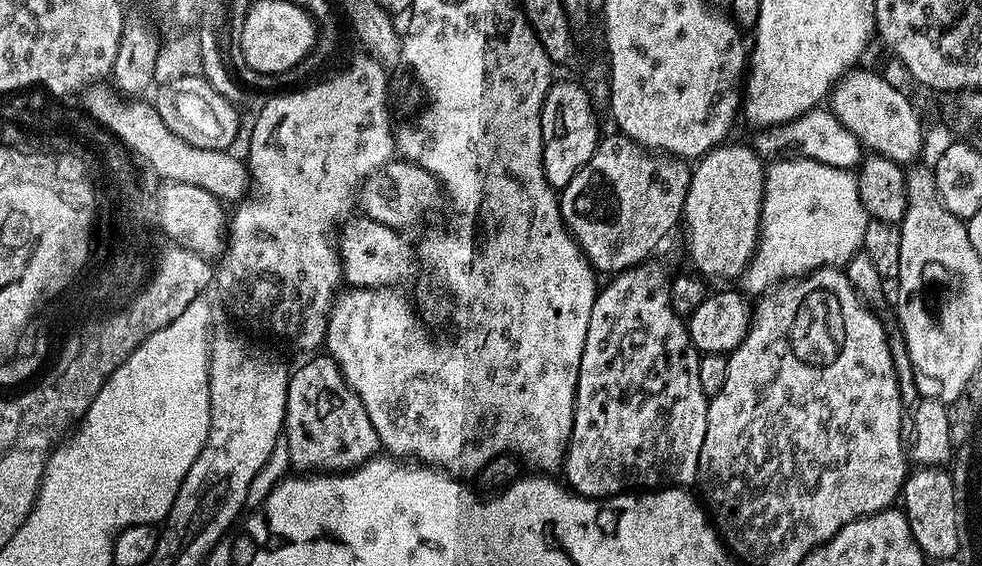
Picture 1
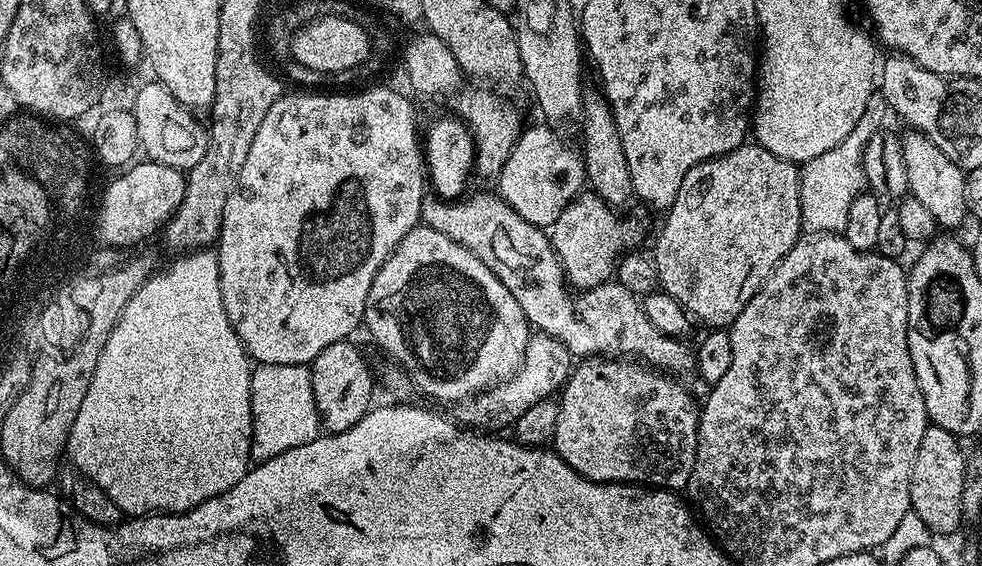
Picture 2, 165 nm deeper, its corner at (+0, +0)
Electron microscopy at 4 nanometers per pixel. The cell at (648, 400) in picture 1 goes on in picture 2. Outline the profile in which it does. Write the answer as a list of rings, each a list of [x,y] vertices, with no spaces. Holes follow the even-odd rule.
[[[593,356],[579,361],[572,369],[572,375],[564,383],[562,391],[558,396],[557,428],[553,432],[551,443],[554,451],[560,456],[566,466],[570,466],[580,476],[594,481],[596,484],[634,484],[637,486],[651,486],[653,488],[667,488],[669,490],[684,490],[688,487],[688,479],[694,470],[694,458],[696,457],[696,443],[698,442],[698,426],[700,425],[700,414],[698,411],[698,400],[688,393],[684,384],[679,384],[677,377],[665,374],[651,366],[645,366],[632,358],[605,358],[604,356]]]

